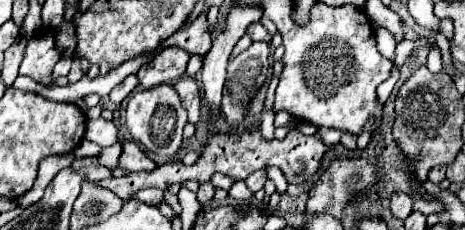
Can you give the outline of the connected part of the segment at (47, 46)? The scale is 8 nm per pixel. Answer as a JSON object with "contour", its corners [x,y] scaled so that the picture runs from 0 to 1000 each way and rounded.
{"contour":[[[112,143],[112,161],[103,152],[73,152],[60,170],[56,213],[52,213],[52,257],[43,274],[43,326],[60,326],[69,335],[77,361],[103,378],[112,361],[112,300],[116,283],[129,265],[129,222],[120,213],[120,143]]]}

